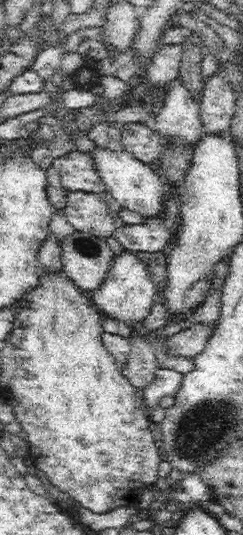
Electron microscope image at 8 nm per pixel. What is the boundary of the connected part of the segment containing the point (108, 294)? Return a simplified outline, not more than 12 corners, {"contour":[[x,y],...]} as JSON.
{"contour":[[136,252],[113,258],[91,298],[105,317],[140,326],[157,285]]}

